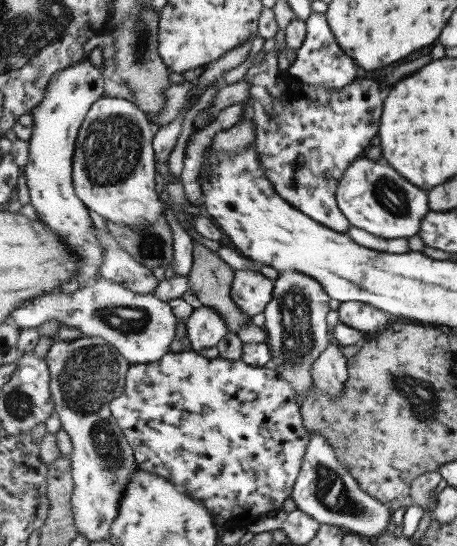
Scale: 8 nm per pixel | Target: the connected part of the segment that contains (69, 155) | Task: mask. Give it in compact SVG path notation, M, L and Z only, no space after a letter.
M81 61L65 71L55 73L45 93L45 100L31 113L33 131L28 141L29 159L23 169L21 196L35 206L41 217L39 221L55 231L70 246L73 254L79 255L79 270L75 278L61 284L56 291L75 293L97 283L102 274L101 265L105 261L100 235L95 231L87 204L77 195L73 176L77 139L89 111L105 93L102 68L93 66L89 61Z

